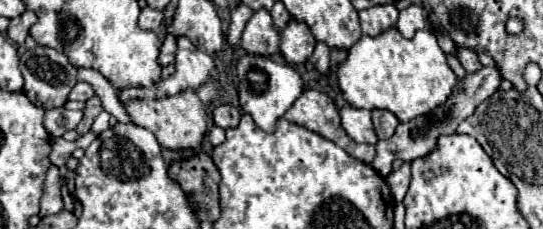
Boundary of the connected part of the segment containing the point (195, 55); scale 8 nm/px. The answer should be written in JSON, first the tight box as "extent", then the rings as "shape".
{"extent":[119,39,215,103],"shape":[[[177,39],[177,57],[175,57],[175,73],[161,81],[161,85],[151,89],[129,89],[119,95],[121,103],[131,99],[153,99],[153,97],[169,97],[183,93],[187,89],[197,91],[211,79],[211,71],[215,69],[213,57],[205,51],[197,49],[189,39]]]}

